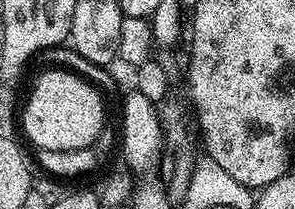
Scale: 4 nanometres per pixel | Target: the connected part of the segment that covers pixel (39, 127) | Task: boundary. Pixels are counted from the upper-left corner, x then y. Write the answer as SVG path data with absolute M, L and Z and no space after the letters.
M45 68L24 105L24 133L37 150L74 151L92 149L104 129L101 90L61 69Z

